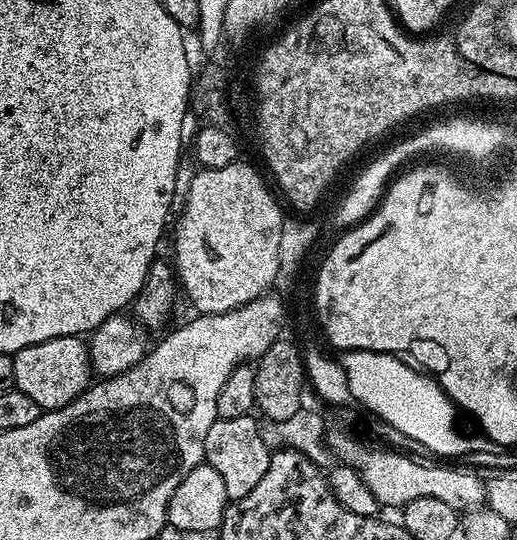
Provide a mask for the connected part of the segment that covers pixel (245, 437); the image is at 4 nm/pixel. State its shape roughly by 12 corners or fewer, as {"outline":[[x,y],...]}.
{"outline":[[253,414],[218,419],[204,462],[243,499],[272,454]]}

